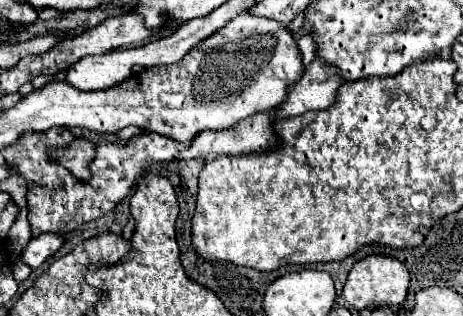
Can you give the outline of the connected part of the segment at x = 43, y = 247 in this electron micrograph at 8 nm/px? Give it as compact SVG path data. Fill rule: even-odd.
M40 234L40 238L32 238L28 242L28 246L22 252L22 260L30 268L38 268L48 256L52 256L64 244L64 240L64 234Z

